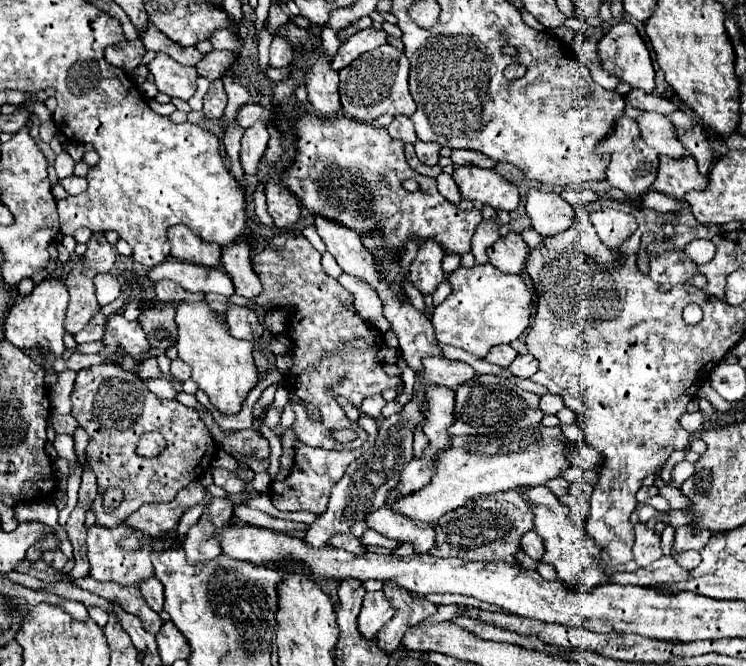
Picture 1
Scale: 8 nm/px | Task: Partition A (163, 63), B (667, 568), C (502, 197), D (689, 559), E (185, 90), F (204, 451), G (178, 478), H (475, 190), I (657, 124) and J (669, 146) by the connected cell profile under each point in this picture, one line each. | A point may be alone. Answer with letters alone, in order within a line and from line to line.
A E
B
C H
D
F G
I J

